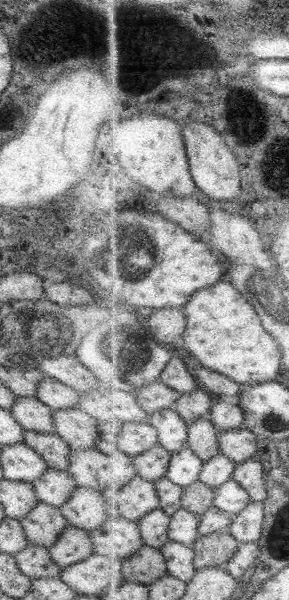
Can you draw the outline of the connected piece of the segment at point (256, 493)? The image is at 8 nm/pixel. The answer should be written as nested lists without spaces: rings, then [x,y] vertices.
[[[253,458],[238,464],[233,479],[242,485],[252,500],[263,502],[268,497],[265,475],[264,465]]]

